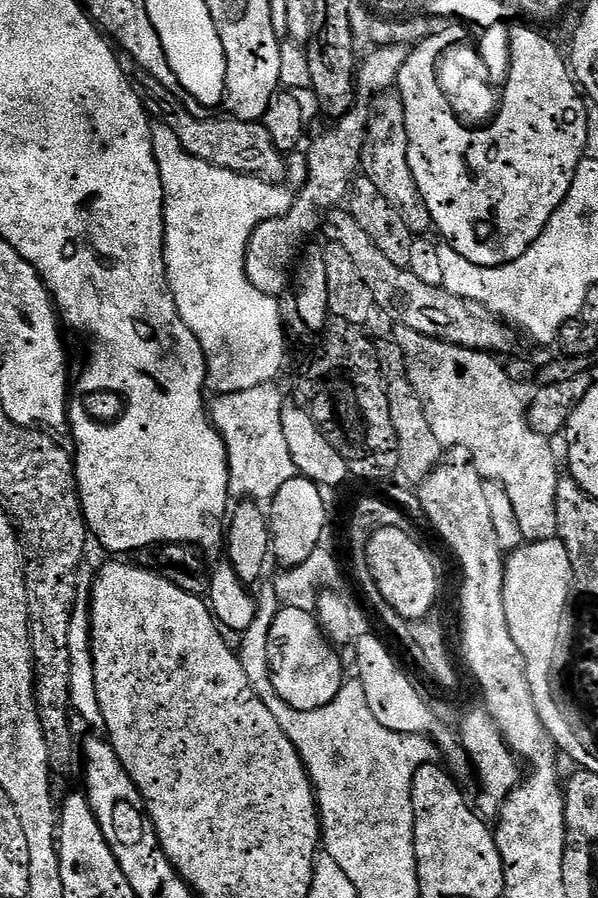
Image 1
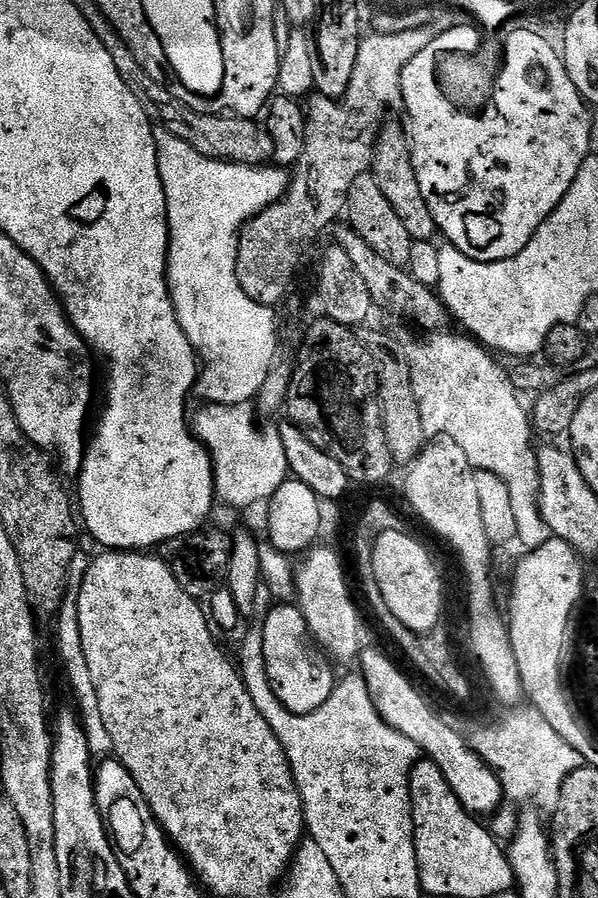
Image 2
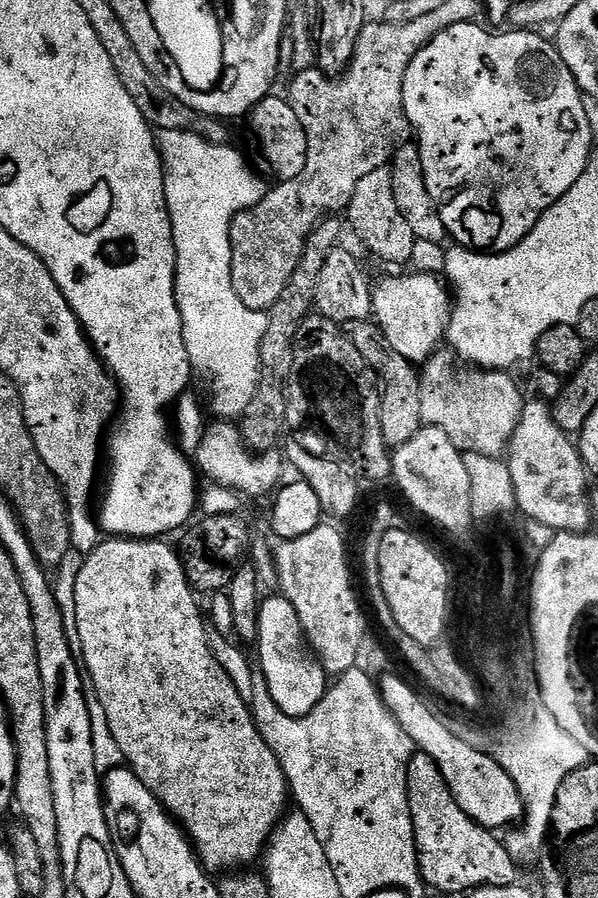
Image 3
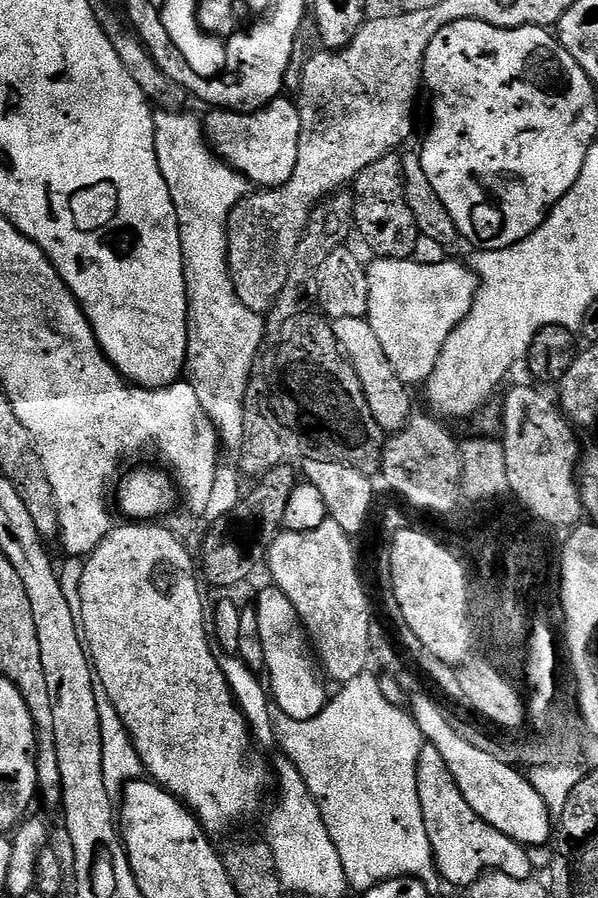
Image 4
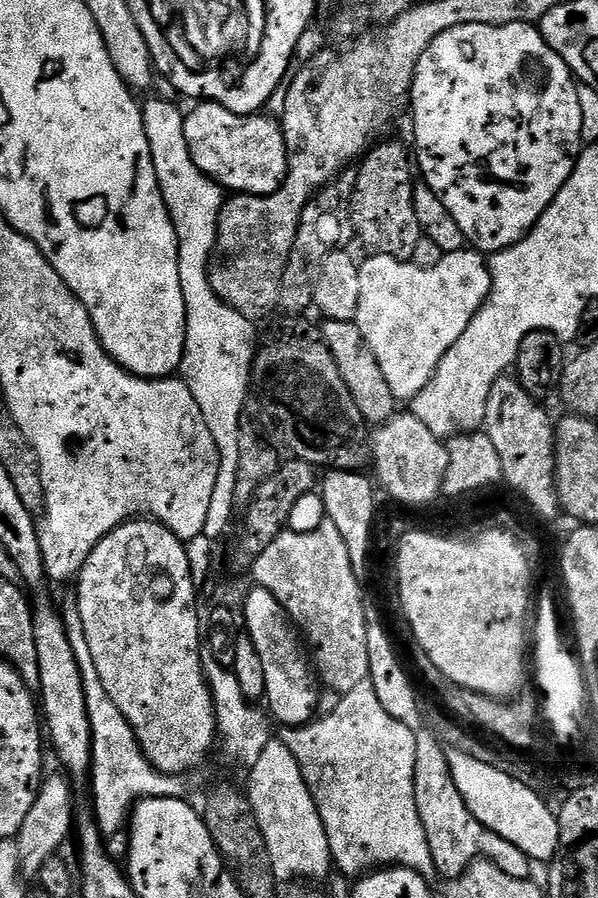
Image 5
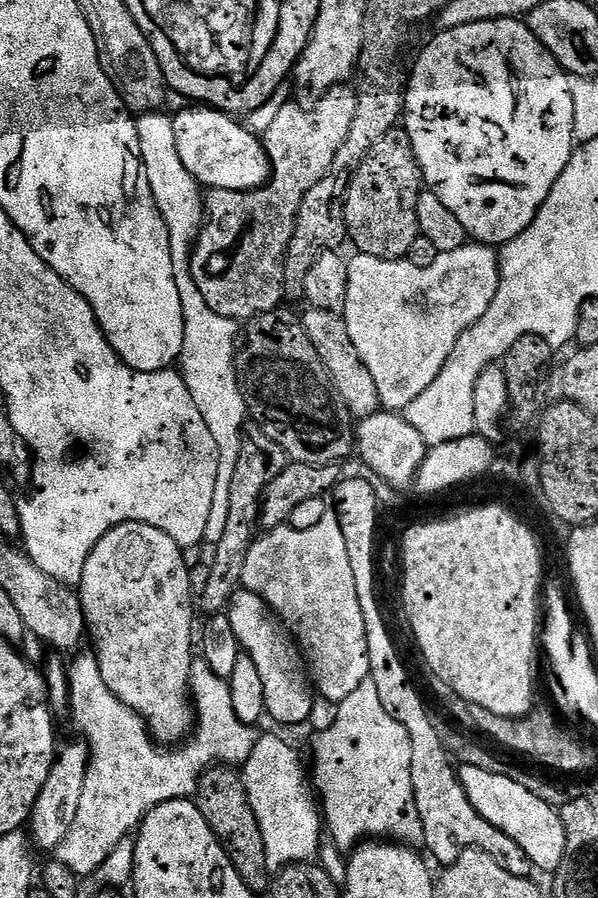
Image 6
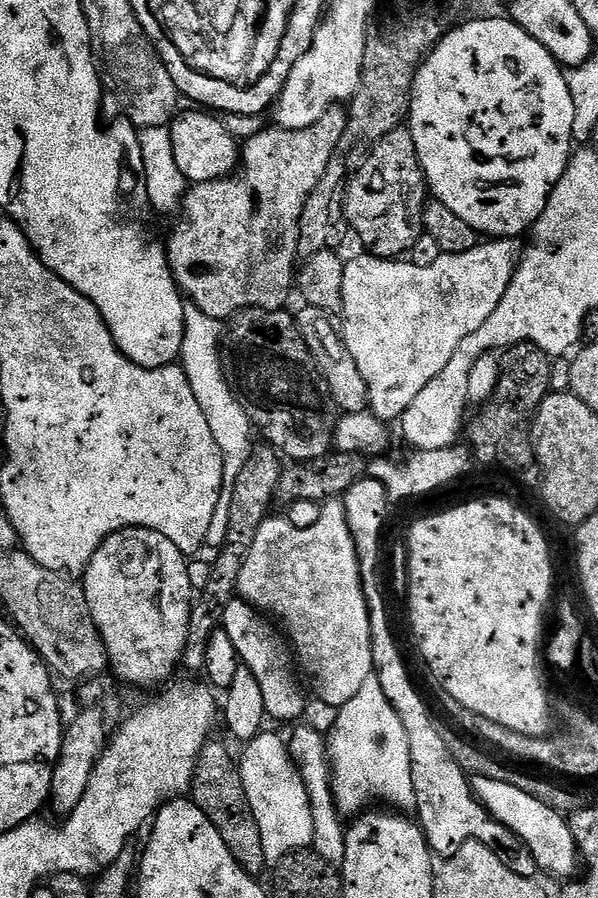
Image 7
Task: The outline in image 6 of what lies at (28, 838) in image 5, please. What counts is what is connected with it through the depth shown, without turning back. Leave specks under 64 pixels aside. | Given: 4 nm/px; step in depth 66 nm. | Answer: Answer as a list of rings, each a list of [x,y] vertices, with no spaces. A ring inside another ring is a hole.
[[[79,743],[68,744],[65,748],[63,745],[57,751],[56,761],[50,766],[50,774],[46,774],[46,783],[42,785],[42,794],[38,794],[38,802],[34,802],[34,810],[28,817],[26,828],[30,833],[31,843],[39,851],[41,848],[48,854],[55,853],[66,834],[70,834],[74,818],[78,818],[78,806],[82,803],[82,789],[86,787],[86,770],[90,759],[87,743]]]

